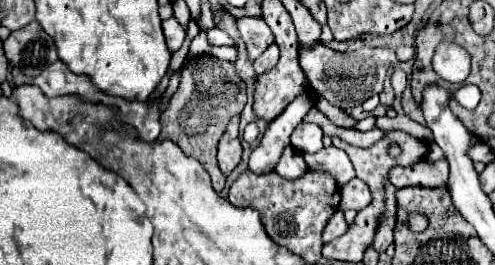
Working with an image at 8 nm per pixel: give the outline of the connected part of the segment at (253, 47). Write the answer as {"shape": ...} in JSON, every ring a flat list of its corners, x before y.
{"shape":[[240,18,236,20,236,24,242,34,242,40,246,42,250,60,256,60,274,42,274,34,262,18]]}

